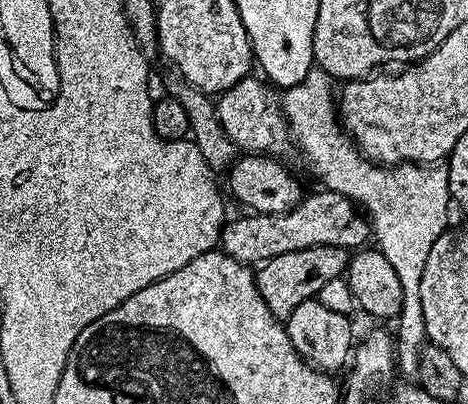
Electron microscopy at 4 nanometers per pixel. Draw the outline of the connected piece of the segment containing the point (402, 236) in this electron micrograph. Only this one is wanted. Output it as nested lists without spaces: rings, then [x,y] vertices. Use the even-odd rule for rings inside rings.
[[[313,69],[310,70],[308,76],[305,77],[305,80],[296,86],[289,87],[282,96],[281,106],[283,108],[283,113],[287,117],[287,127],[289,137],[292,139],[293,145],[294,142],[298,145],[298,150],[300,153],[306,157],[306,162],[308,165],[314,169],[314,174],[319,178],[321,185],[325,189],[331,190],[332,192],[340,192],[340,196],[344,196],[355,202],[355,205],[360,207],[365,214],[365,217],[369,219],[372,223],[372,238],[373,241],[378,241],[376,243],[377,250],[382,253],[384,260],[388,260],[388,264],[392,264],[393,270],[396,272],[397,278],[400,280],[400,288],[402,289],[402,307],[398,313],[396,319],[396,325],[398,325],[398,334],[396,333],[396,370],[400,375],[403,374],[403,379],[414,380],[418,376],[418,353],[423,346],[428,342],[426,337],[426,329],[424,328],[424,304],[420,304],[420,280],[424,276],[424,263],[428,261],[428,252],[432,252],[432,244],[436,244],[436,240],[440,235],[445,234],[448,229],[448,223],[446,221],[450,218],[450,206],[452,210],[452,199],[450,196],[450,171],[445,165],[442,164],[419,164],[417,162],[403,162],[396,166],[383,166],[381,164],[375,164],[370,161],[369,158],[365,158],[361,150],[354,145],[349,134],[346,133],[345,129],[341,126],[336,105],[336,96],[332,94],[332,85],[333,81],[330,75],[326,74],[323,70]],[[370,198],[394,198],[394,206],[374,206],[374,202]]]

